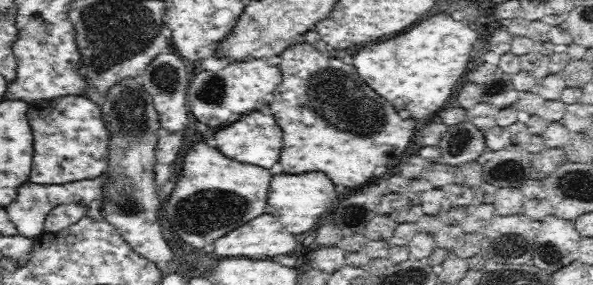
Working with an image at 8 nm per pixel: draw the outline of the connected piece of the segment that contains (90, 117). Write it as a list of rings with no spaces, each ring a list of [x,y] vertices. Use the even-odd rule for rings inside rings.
[[[81,95],[58,96],[51,100],[39,99],[29,103],[27,110],[32,134],[34,135],[34,156],[29,178],[41,185],[58,185],[102,176],[109,162],[108,146],[110,134],[102,121],[101,107]]]

